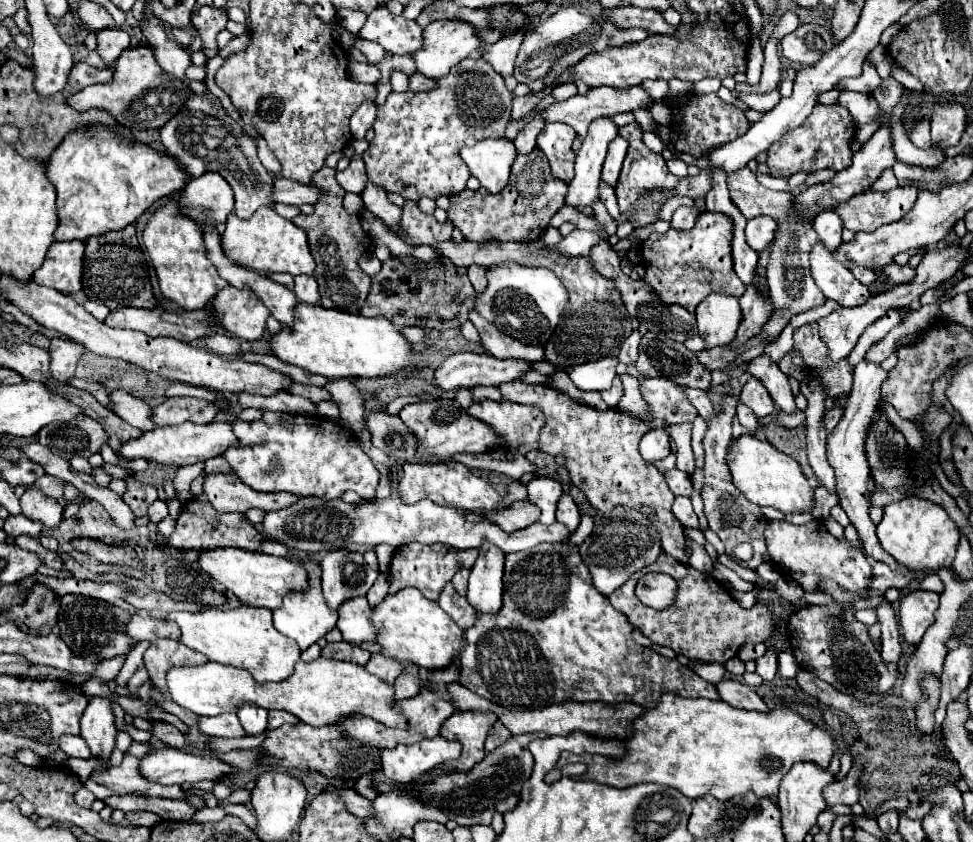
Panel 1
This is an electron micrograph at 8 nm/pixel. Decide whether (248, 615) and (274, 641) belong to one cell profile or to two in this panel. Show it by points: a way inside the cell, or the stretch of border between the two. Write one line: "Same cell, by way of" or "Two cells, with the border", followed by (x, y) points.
Same cell, by way of (256, 630)

